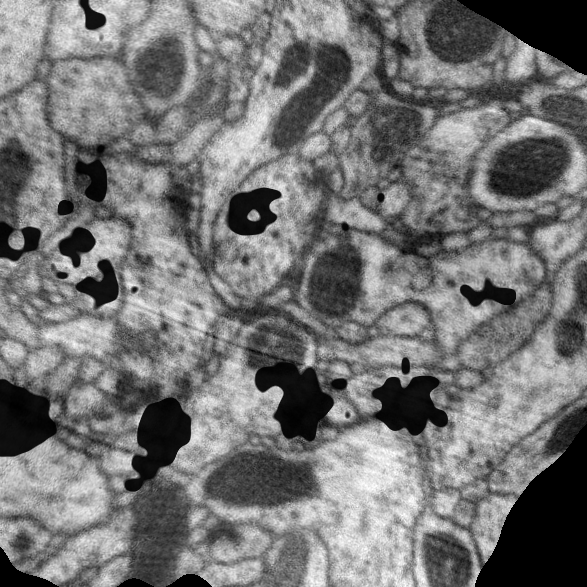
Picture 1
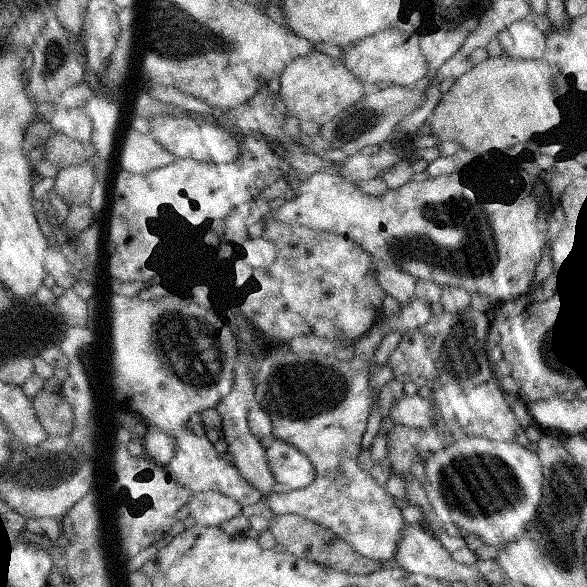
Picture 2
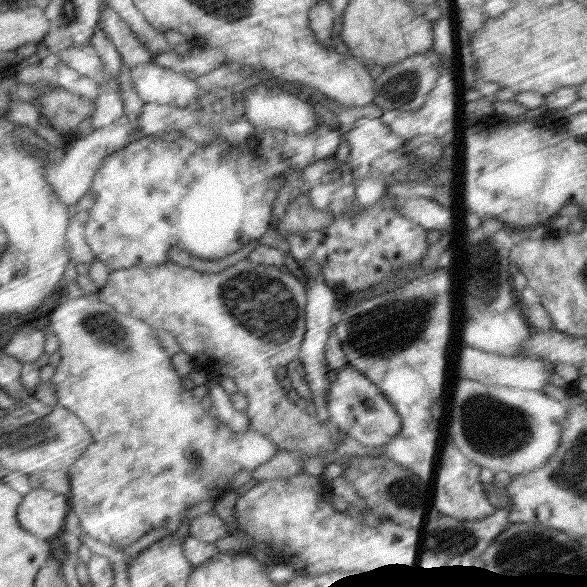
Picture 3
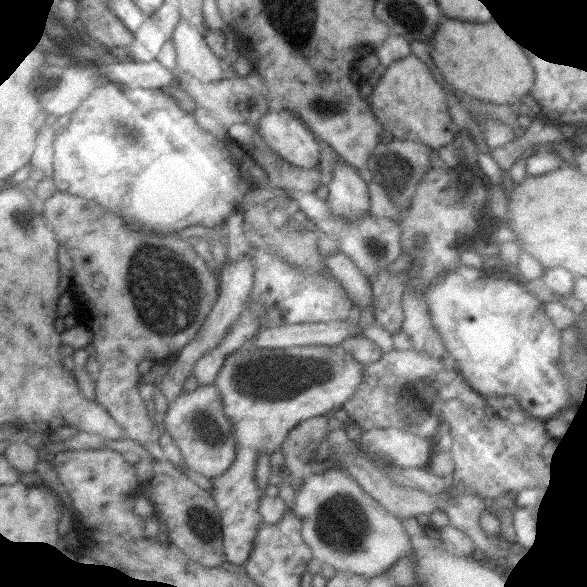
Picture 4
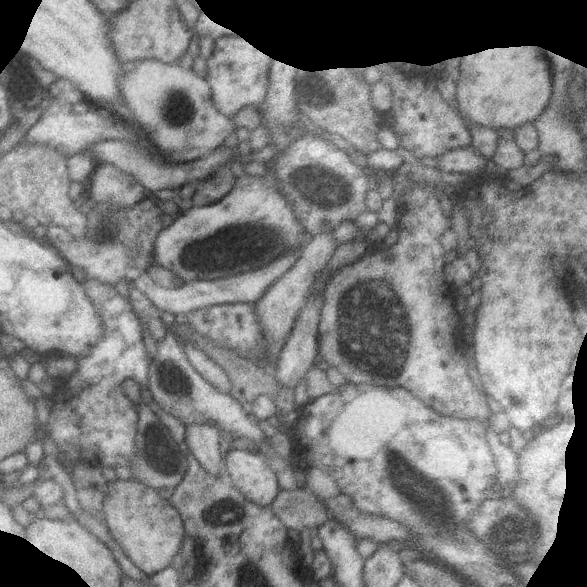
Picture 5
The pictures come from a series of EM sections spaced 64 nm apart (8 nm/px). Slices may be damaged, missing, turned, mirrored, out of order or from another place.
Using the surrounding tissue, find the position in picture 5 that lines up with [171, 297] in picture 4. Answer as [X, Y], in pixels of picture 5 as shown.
[363, 322]

